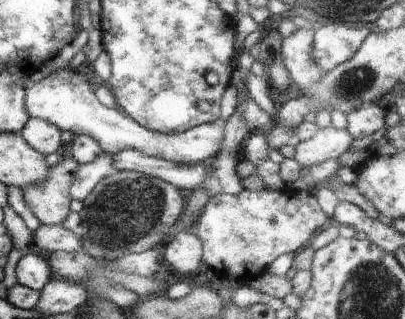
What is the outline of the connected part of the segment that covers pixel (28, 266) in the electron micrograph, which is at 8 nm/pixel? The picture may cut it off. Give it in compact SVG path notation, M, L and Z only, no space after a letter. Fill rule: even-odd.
M26 251L16 266L16 278L19 284L42 291L43 287L54 278L54 274L48 265L48 260Z

